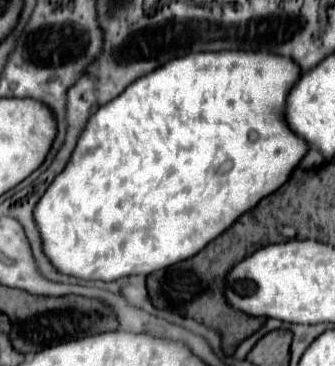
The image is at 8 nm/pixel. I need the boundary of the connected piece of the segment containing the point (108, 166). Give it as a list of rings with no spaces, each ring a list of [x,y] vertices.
[[[225,50],[225,52],[191,52],[183,58],[175,58],[169,64],[149,72],[149,76],[141,76],[125,92],[117,98],[113,98],[109,104],[101,106],[87,122],[83,134],[77,140],[77,146],[71,154],[69,164],[65,170],[53,180],[53,184],[47,188],[39,204],[35,206],[35,222],[41,230],[43,248],[51,262],[59,268],[59,272],[77,276],[83,280],[119,280],[123,276],[133,274],[151,274],[155,270],[167,268],[175,262],[187,260],[195,256],[201,248],[205,248],[211,240],[215,240],[219,234],[223,234],[241,214],[249,212],[259,204],[261,198],[273,194],[285,180],[289,180],[293,168],[303,160],[303,156],[309,152],[309,144],[297,136],[285,122],[285,106],[289,90],[295,86],[295,82],[301,76],[301,68],[293,64],[293,60],[277,54],[267,52],[241,52],[241,50]]]

